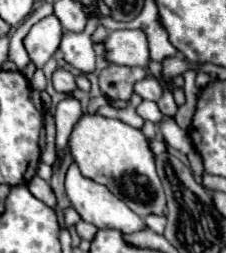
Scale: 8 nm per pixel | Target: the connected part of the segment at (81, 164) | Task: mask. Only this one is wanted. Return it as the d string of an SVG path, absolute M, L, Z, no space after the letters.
M83 113L71 131L69 153L81 175L109 187L109 191L137 215L147 217L151 213L165 213L165 193L155 173L153 153L141 129L99 113Z

